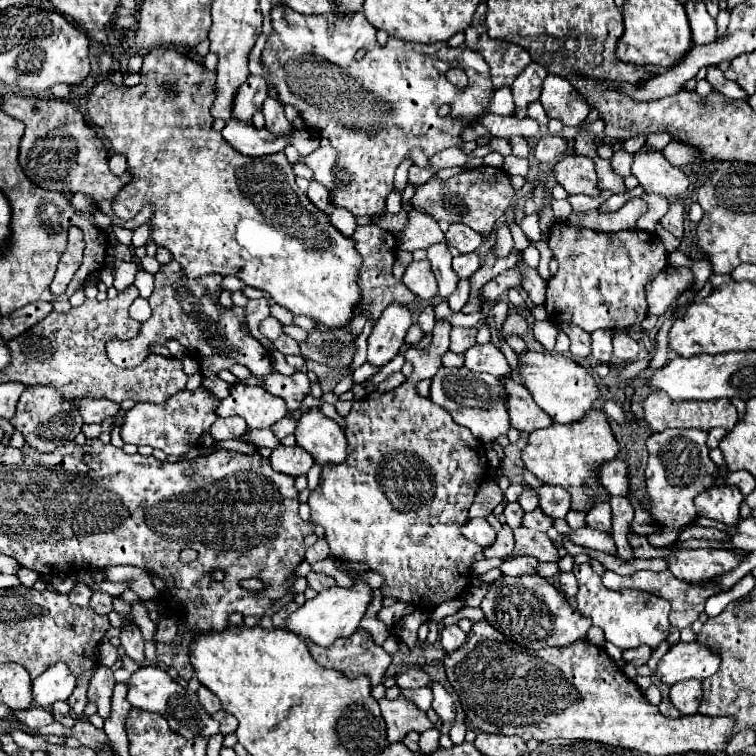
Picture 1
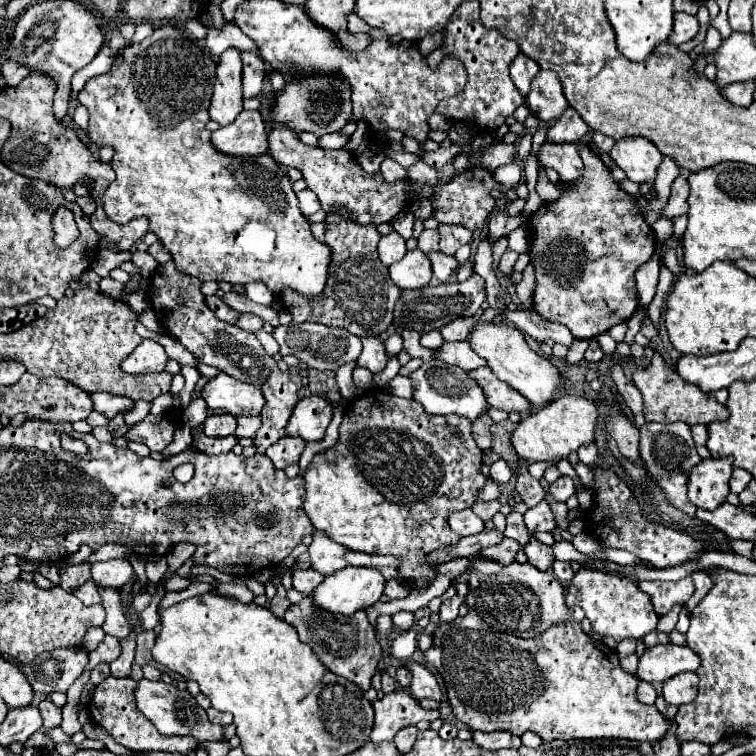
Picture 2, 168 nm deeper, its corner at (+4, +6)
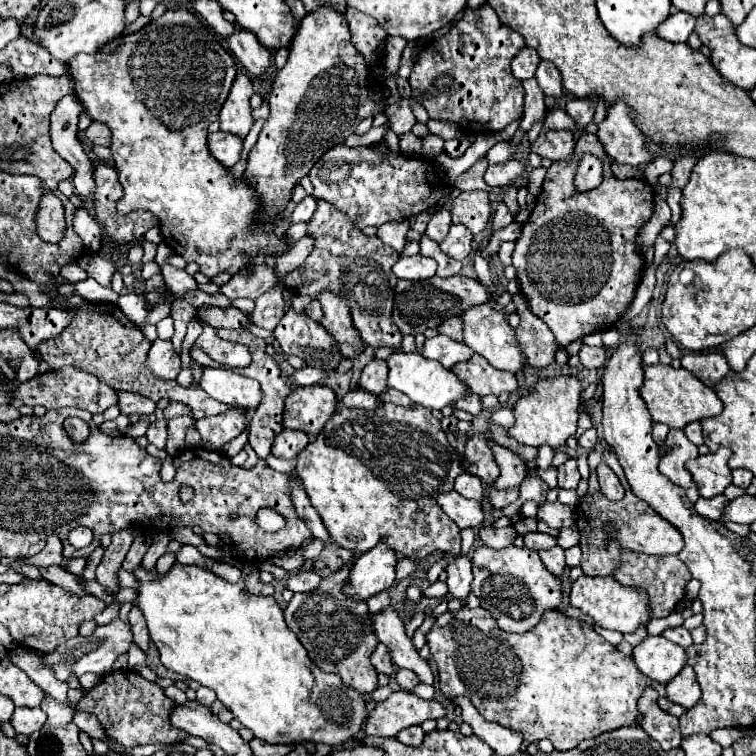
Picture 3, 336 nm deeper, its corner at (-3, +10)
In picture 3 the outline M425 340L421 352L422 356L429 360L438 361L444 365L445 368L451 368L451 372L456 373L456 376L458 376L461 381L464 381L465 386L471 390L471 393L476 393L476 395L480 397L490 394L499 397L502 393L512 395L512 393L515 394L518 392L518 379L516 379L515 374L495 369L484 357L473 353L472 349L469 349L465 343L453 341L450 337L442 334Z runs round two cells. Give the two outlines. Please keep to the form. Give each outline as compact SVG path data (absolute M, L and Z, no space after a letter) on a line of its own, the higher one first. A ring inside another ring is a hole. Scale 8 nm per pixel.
M438 334L425 339L422 356L429 360L435 360L444 365L445 368L452 368L456 363L468 361L472 358L472 349L463 342L453 341L448 336Z
M474 354L468 361L456 363L451 372L464 381L471 393L480 397L494 395L499 397L502 393L512 395L519 390L518 379L515 374L495 369L484 357Z

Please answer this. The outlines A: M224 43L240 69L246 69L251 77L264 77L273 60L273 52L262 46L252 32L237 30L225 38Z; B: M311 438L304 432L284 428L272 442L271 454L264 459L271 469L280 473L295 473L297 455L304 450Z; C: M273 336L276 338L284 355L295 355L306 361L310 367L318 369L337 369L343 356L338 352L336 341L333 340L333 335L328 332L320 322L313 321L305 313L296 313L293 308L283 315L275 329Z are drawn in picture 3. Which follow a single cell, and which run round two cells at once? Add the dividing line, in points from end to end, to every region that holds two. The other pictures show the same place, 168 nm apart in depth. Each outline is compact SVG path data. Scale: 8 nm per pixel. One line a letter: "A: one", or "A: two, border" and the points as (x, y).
A: one
B: two, border (271, 452), (274, 456), (281, 458), (296, 458)
C: one

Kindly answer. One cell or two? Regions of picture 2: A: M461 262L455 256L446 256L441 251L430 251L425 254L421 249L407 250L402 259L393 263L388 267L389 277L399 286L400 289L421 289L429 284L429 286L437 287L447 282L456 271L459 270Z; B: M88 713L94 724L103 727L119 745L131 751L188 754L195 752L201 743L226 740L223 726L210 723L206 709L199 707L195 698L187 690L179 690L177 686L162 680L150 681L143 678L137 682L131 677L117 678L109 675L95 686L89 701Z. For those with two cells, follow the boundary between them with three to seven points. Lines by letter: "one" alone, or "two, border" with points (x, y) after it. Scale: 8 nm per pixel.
A: two, border (427, 254), (426, 256), (430, 260), (431, 265), (431, 278), (427, 283)
B: two, border (138, 682), (134, 689), (136, 707), (156, 728), (167, 735), (192, 736), (200, 743)

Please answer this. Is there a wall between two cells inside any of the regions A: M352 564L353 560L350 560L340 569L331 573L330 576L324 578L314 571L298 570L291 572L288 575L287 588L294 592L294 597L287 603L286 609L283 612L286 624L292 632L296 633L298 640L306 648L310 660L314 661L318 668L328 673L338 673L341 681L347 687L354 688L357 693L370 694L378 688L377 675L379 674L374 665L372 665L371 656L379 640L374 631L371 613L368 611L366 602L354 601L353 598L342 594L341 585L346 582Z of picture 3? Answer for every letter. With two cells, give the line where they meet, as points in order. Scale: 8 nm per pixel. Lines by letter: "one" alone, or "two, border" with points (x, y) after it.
A: two, border (322, 578), (319, 584), (311, 590), (294, 593)

